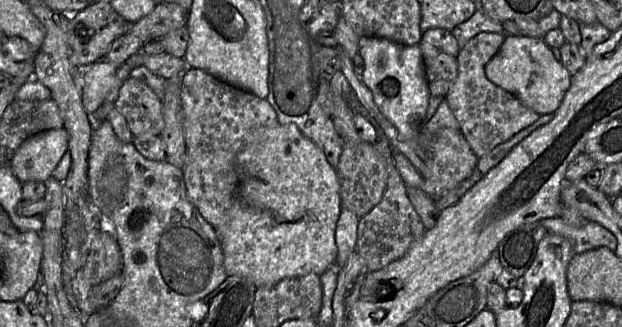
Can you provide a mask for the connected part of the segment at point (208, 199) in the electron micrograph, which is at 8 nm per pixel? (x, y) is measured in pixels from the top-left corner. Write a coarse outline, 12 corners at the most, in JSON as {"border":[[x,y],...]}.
{"border":[[187,67],[190,201],[226,225],[246,135],[280,125],[266,98]]}

